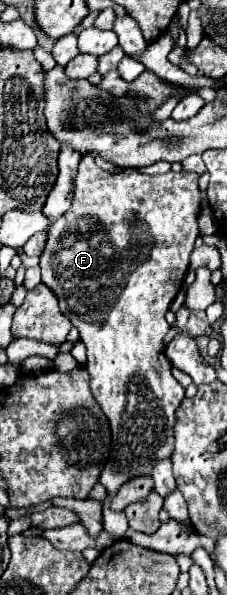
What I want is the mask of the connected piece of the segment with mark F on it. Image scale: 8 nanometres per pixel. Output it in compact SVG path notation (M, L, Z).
M84 156L78 168L78 176L76 176L76 188L74 188L74 198L72 198L72 208L60 218L56 220L56 224L50 228L48 234L48 244L44 248L44 254L40 256L40 268L42 268L42 282L56 294L58 302L60 302L60 310L64 316L70 318L72 326L78 328L80 332L80 340L86 346L86 370L90 374L90 390L92 396L96 398L96 402L100 404L102 412L106 414L108 422L110 422L110 432L112 432L112 444L110 444L110 456L106 460L106 466L100 474L100 484L108 490L108 498L114 498L116 492L120 490L120 486L132 478L138 476L152 476L152 466L158 460L170 458L174 452L174 424L176 424L176 410L180 406L180 402L184 400L184 388L180 386L180 382L172 376L172 364L168 362L168 358L164 356L164 346L162 340L170 330L170 324L164 320L170 302L176 298L176 294L182 288L184 282L184 274L188 270L190 264L190 252L194 250L194 242L198 238L198 212L200 210L200 190L198 190L198 176L196 174L186 174L186 172L168 172L162 176L148 176L142 174L134 168L128 168L120 174L106 174L102 172L96 164L94 158Z

